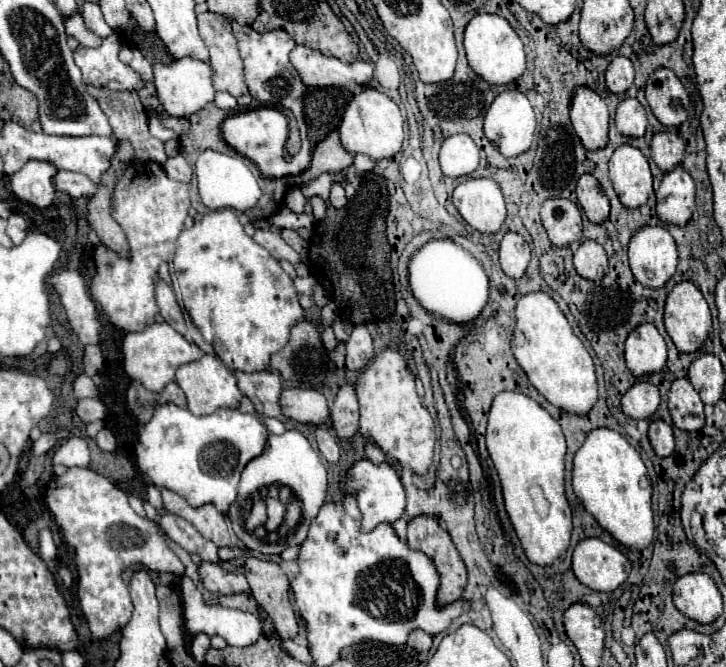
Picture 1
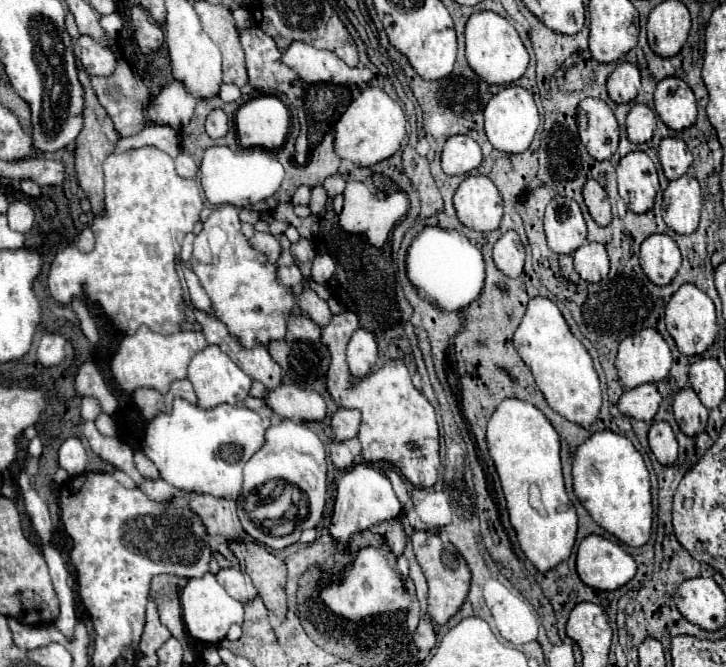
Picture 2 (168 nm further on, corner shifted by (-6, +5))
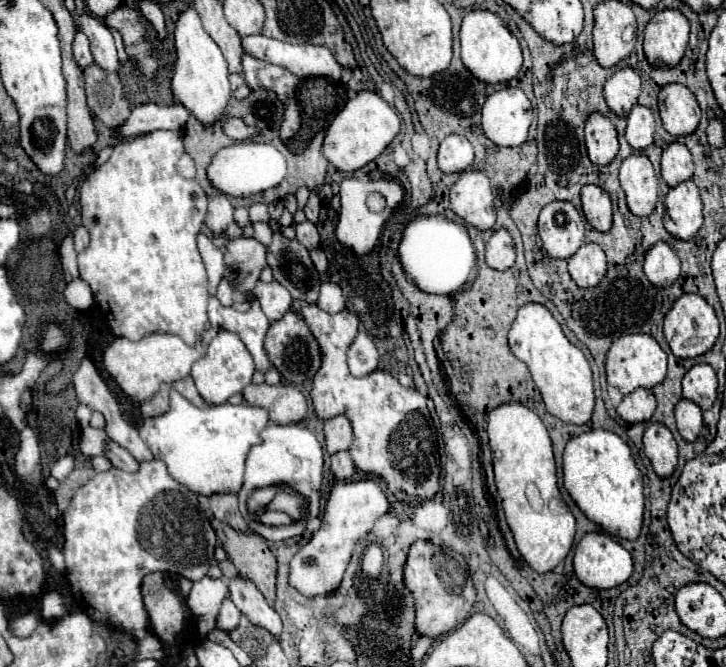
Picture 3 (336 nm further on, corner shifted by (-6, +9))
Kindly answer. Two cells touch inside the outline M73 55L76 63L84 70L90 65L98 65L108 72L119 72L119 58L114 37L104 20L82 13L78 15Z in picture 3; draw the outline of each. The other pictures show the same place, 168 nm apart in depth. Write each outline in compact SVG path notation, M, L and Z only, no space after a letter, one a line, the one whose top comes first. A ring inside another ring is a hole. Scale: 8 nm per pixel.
M82 13L78 15L77 32L84 33L90 42L90 49L94 57L95 64L108 72L119 72L119 58L114 37L109 27L104 24L104 20L92 15Z
M76 32L76 38L73 43L73 55L76 63L78 63L82 70L95 64L92 50L90 49L90 42L84 33Z

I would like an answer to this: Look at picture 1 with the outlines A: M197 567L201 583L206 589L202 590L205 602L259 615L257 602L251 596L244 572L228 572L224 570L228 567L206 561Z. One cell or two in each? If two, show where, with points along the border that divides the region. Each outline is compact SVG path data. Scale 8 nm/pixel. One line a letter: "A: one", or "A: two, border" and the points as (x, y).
A: two, border (206, 590), (225, 594), (249, 592)

